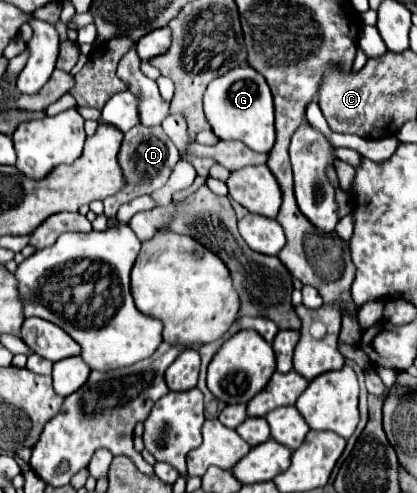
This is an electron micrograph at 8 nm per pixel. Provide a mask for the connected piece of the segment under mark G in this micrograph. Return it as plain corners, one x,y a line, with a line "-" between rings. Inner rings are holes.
250,65
216,77
204,95
204,115
216,137
236,137
252,151
268,153
274,145
274,103
266,79

